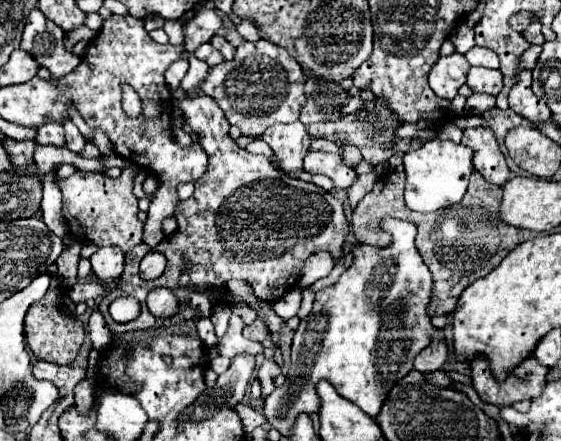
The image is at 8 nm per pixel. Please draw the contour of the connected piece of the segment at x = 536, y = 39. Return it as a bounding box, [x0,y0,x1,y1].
[523,17,545,45]

